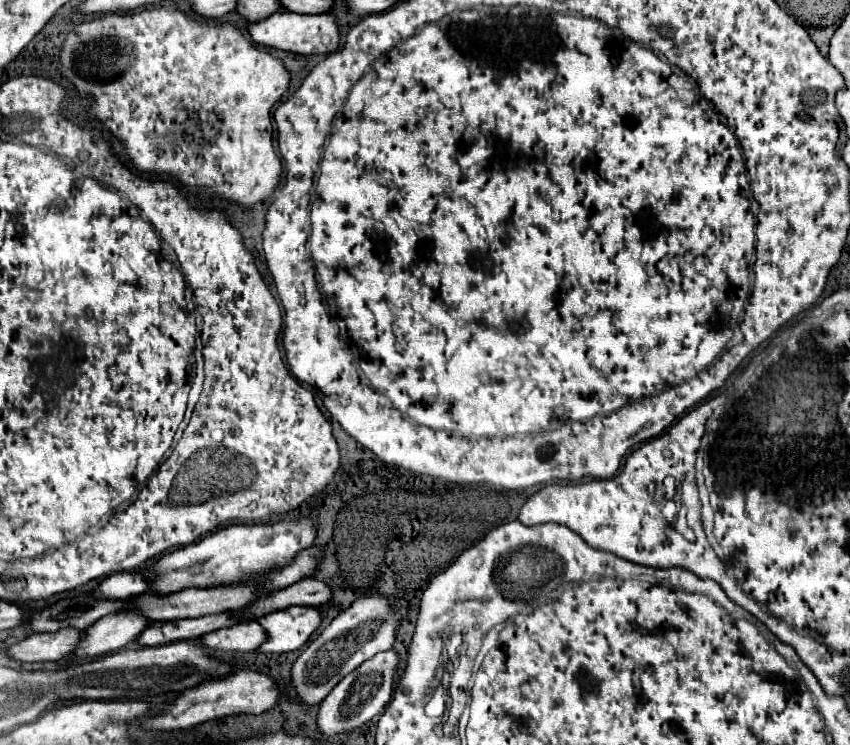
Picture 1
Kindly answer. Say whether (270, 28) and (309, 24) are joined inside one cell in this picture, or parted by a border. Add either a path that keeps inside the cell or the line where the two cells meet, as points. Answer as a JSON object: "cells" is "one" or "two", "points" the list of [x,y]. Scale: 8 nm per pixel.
{"cells":"one","points":[[290,25]]}

